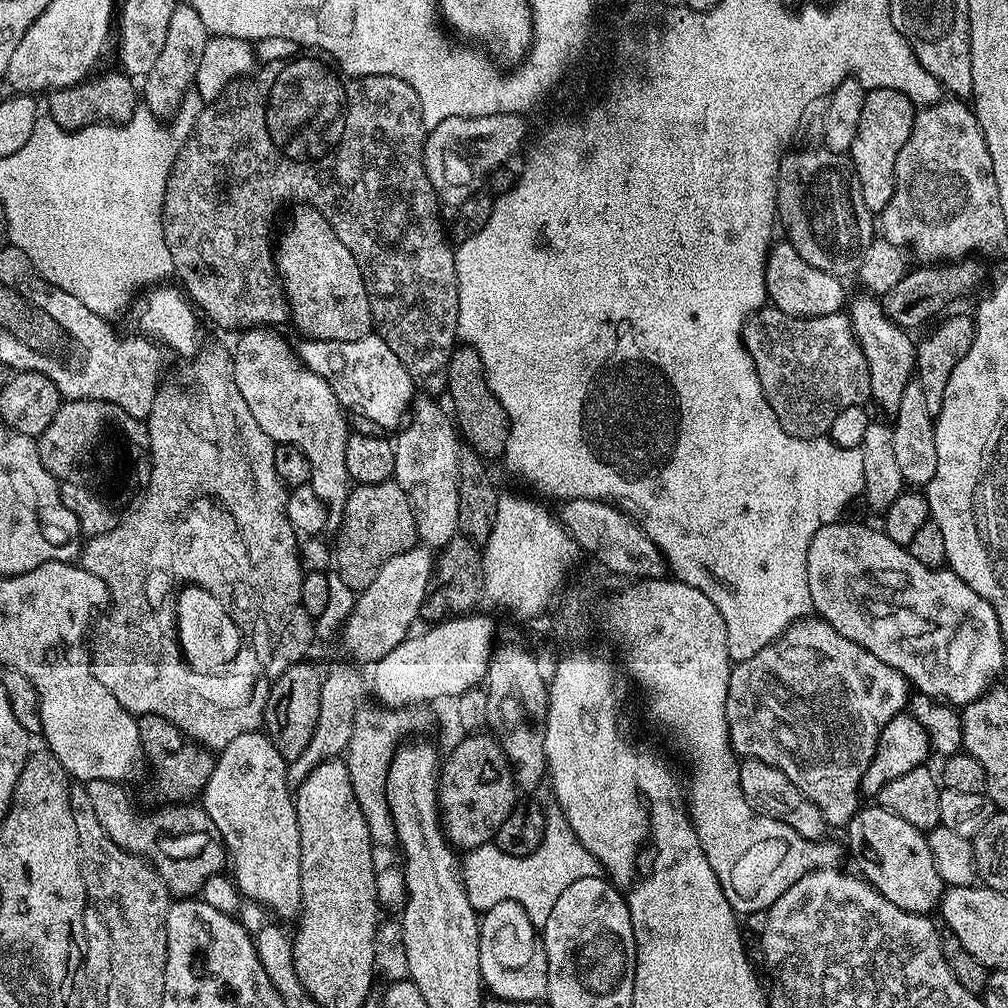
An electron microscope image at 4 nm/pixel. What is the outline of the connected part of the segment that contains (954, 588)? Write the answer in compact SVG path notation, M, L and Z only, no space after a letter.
M844 523L822 526L810 542L806 570L815 615L834 626L842 638L850 638L850 642L870 650L870 654L882 658L886 666L894 666L919 695L952 706L980 699L985 690L993 687L995 680L992 679L1004 668L1006 642L994 606L974 594L974 590L947 567L922 566L905 545L894 542L879 527Z

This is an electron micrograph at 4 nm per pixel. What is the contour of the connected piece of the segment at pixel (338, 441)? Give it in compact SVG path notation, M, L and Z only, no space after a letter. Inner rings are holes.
M252 326L239 333L240 341L232 356L232 373L242 402L250 406L254 422L266 430L275 445L298 446L310 464L308 483L327 508L327 531L340 531L344 507L348 501L350 481L346 470L346 442L350 420L330 386L318 374L305 368L288 349L279 331Z

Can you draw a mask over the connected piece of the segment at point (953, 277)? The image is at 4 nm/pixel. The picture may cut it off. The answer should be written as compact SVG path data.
M965 258L962 260L954 260L943 264L933 264L931 266L913 267L907 275L902 278L902 282L898 282L895 286L890 286L890 290L886 290L880 297L880 304L884 308L884 312L890 318L890 322L894 322L898 327L905 330L913 330L912 328L923 329L927 320L935 321L941 314L947 313L948 308L955 300L960 300L963 296L968 296L980 283L984 280L984 264L985 261L980 258Z

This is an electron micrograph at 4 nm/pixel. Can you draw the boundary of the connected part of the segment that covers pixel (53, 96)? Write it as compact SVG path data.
M123 71L104 72L101 76L81 80L79 84L69 88L53 88L47 93L47 119L67 132L76 132L79 128L94 126L95 124L124 124L131 120L138 110L138 88L134 85L133 77Z

